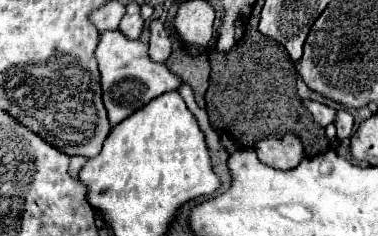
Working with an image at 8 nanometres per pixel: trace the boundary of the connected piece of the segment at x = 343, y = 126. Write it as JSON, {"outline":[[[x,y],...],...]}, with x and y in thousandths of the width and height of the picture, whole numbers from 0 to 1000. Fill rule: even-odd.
{"outline":[[[894,470],[894,504],[889,504],[894,589],[926,581],[931,572],[931,538],[937,538],[937,496],[921,470]]]}

